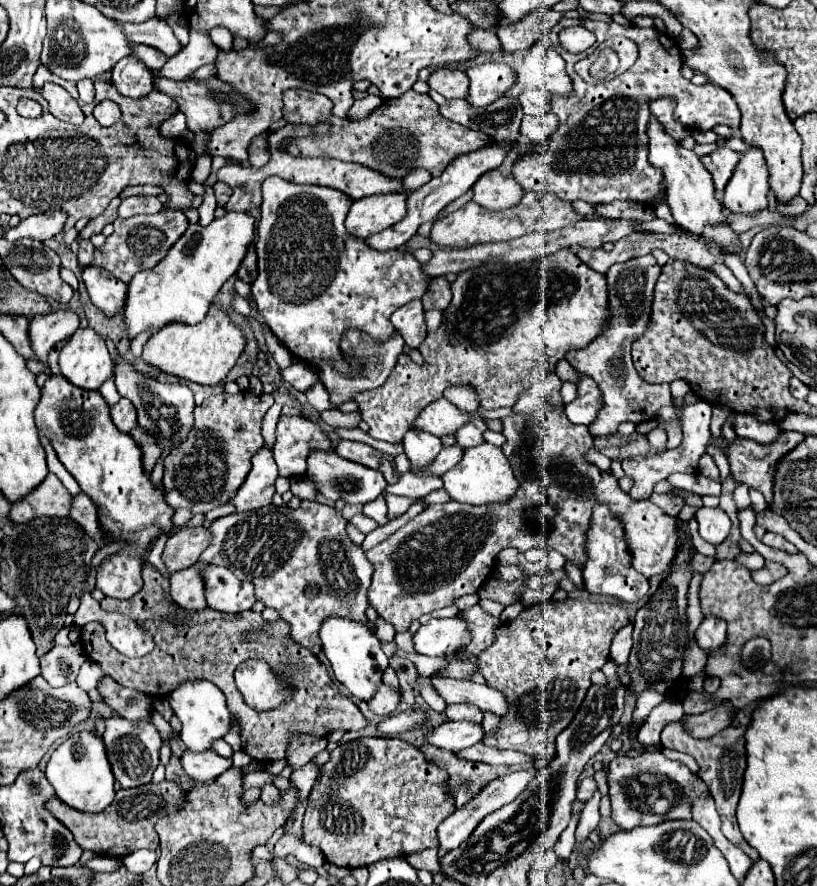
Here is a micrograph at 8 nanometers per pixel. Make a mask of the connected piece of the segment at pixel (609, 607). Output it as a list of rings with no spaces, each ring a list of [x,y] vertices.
[[[568,598],[562,602],[546,600],[524,608],[518,618],[504,622],[496,630],[494,642],[476,656],[478,672],[486,678],[490,688],[496,688],[504,694],[508,704],[508,712],[500,716],[498,728],[492,734],[486,734],[482,742],[496,748],[514,748],[532,754],[536,760],[552,758],[556,752],[556,736],[576,716],[586,690],[590,688],[590,674],[606,664],[612,636],[624,624],[628,624],[628,614],[622,606],[610,602],[592,602],[588,598]]]

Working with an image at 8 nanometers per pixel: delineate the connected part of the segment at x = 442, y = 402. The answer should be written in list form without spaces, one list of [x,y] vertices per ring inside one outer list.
[[[440,398],[422,410],[420,418],[412,424],[412,428],[428,430],[430,434],[442,438],[454,434],[460,426],[464,426],[472,418],[478,418],[478,414],[456,410],[456,406],[452,406],[446,398]]]

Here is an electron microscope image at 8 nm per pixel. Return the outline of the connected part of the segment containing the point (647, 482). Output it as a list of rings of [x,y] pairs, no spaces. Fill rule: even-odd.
[[[698,402],[694,406],[688,406],[688,410],[684,412],[686,418],[684,418],[684,440],[678,448],[672,448],[672,450],[664,450],[656,456],[630,456],[622,462],[624,466],[624,472],[626,476],[630,476],[634,480],[634,486],[630,490],[630,496],[636,498],[636,500],[642,500],[642,498],[648,498],[652,494],[652,486],[660,480],[664,480],[670,472],[696,472],[698,470],[698,458],[706,452],[706,446],[710,444],[712,440],[712,434],[710,434],[710,418],[712,418],[712,408],[706,404],[706,402]]]

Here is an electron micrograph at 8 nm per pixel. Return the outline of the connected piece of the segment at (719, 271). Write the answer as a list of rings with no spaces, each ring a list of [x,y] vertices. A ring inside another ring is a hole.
[[[716,263],[714,266],[708,267],[708,269],[715,272],[724,281],[726,286],[730,288],[730,290],[738,294],[746,295],[739,280],[724,263]]]

